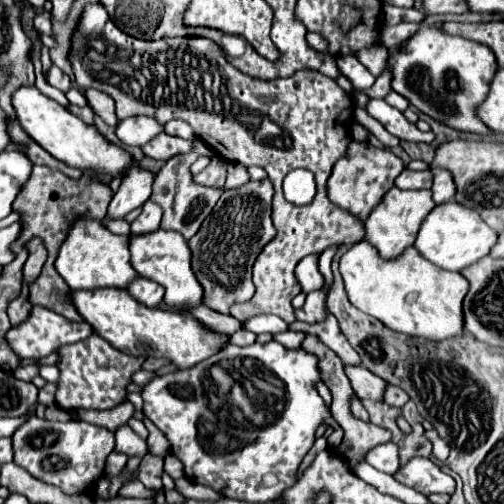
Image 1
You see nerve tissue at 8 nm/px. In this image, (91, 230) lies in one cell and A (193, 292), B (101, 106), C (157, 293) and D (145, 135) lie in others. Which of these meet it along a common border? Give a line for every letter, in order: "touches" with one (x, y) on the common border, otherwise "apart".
A: touches (129, 258)
B: apart
C: touches (131, 282)
D: apart

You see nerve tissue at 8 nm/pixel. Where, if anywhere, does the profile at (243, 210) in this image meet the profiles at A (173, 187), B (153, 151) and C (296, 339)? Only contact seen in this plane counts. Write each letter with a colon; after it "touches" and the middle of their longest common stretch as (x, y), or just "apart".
A: touches (206, 217)
B: apart
C: apart

